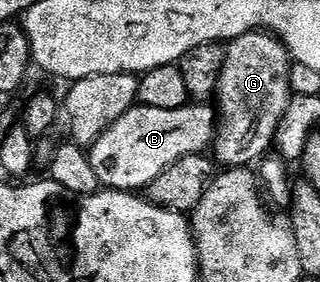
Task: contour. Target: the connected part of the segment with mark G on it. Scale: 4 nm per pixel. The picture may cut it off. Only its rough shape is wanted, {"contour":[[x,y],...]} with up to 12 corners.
{"contour":[[273,34],[226,46],[216,110],[240,124],[268,122],[292,97],[292,59]]}

